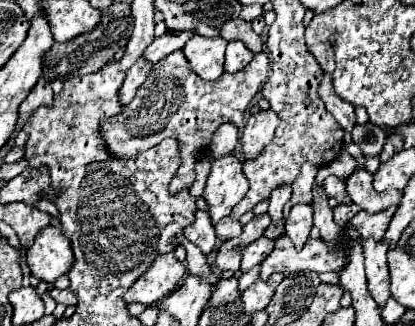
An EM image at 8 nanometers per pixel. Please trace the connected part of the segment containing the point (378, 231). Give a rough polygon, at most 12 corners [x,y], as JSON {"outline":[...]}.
{"outline":[[394,210],[378,214],[358,212],[350,222],[362,238],[386,234]]}

